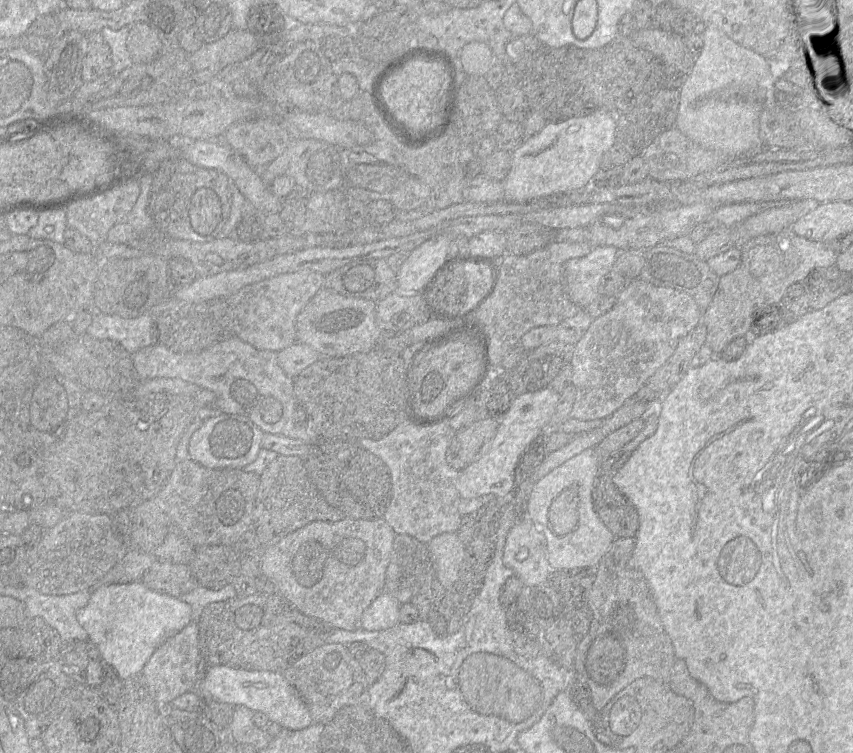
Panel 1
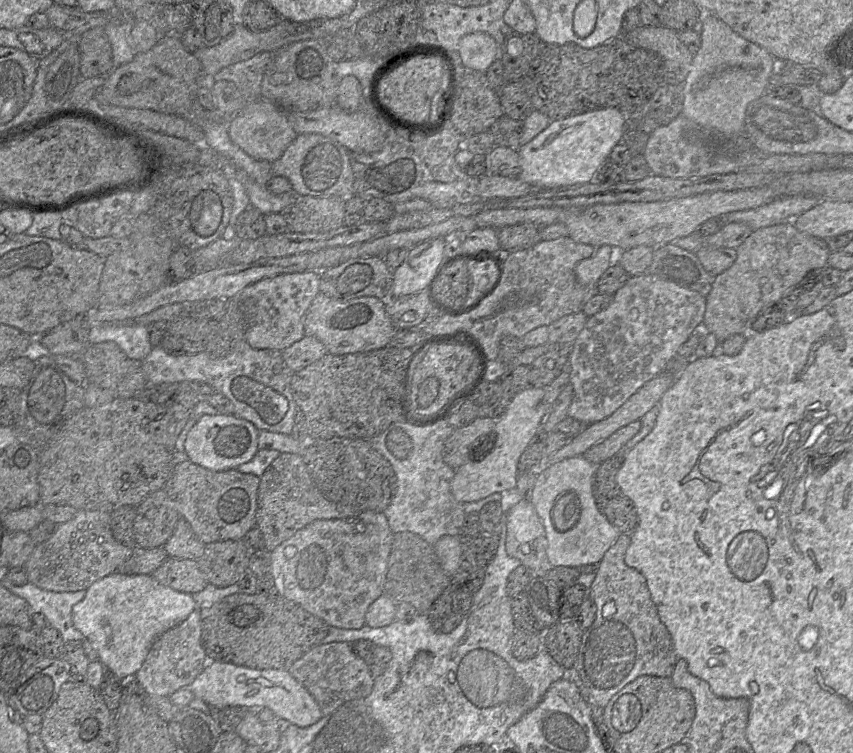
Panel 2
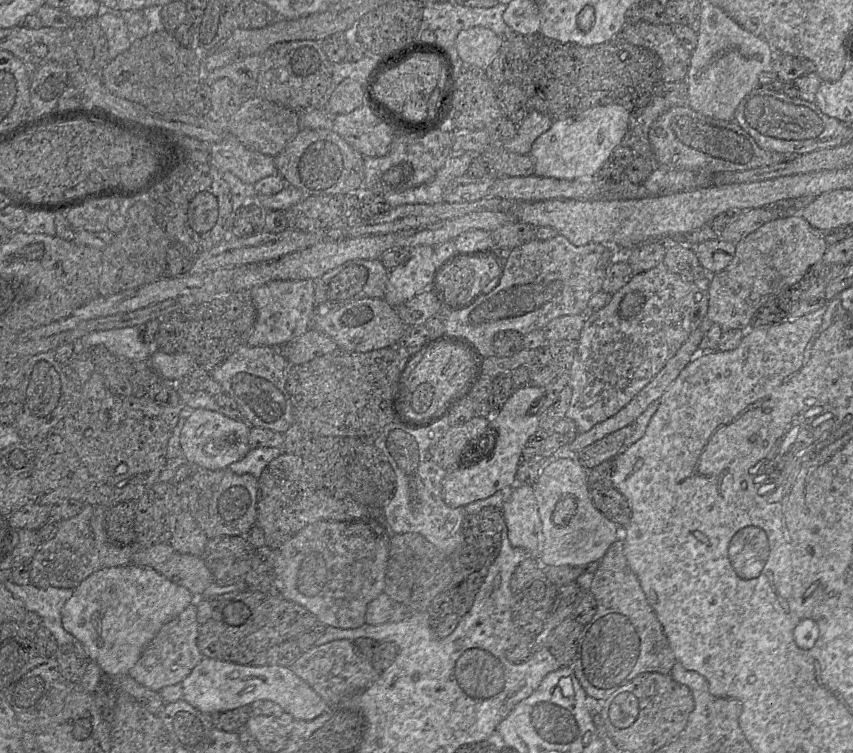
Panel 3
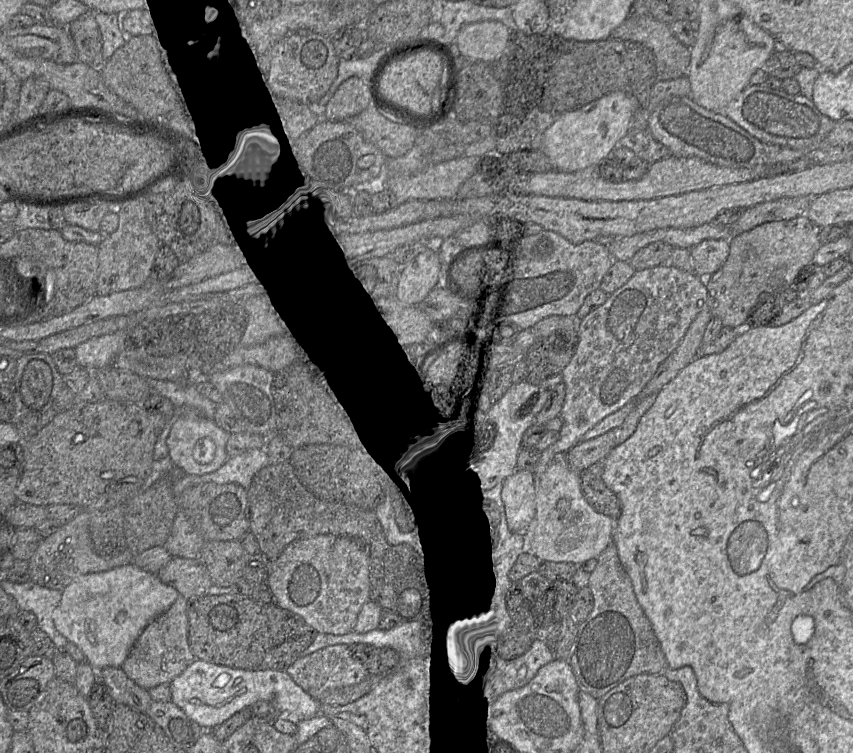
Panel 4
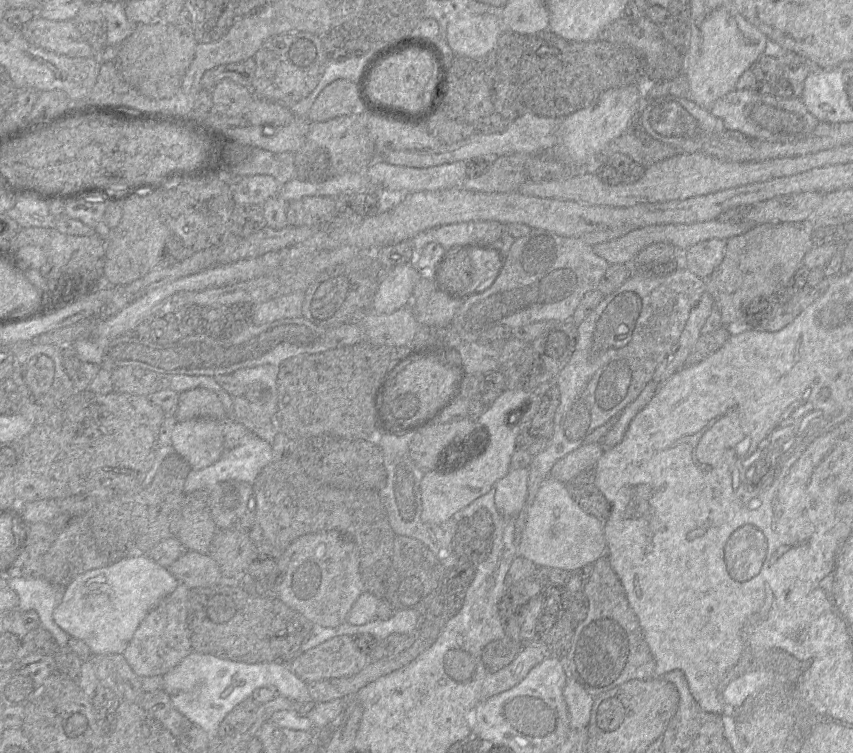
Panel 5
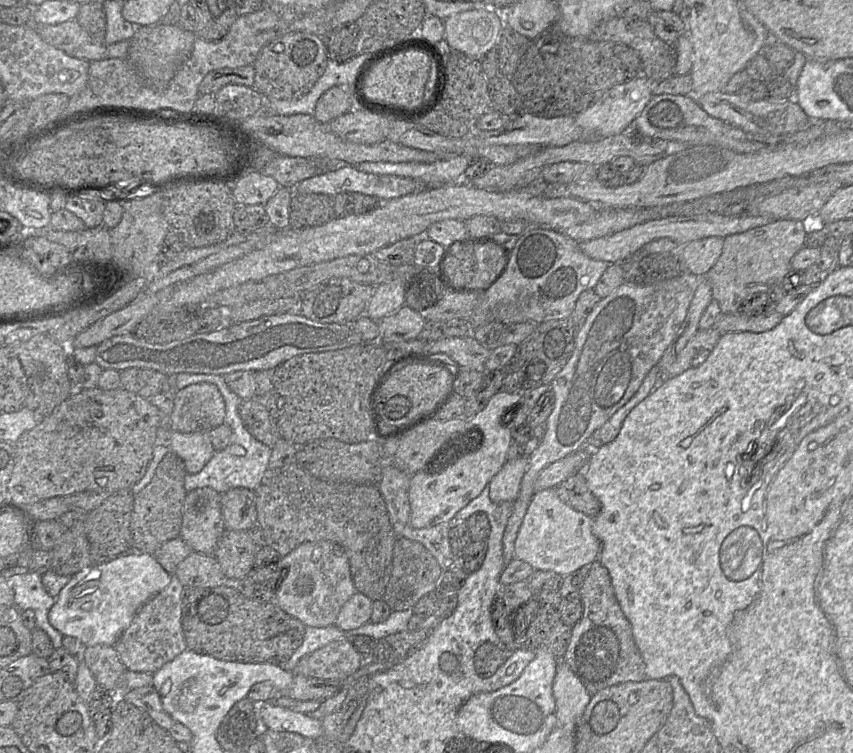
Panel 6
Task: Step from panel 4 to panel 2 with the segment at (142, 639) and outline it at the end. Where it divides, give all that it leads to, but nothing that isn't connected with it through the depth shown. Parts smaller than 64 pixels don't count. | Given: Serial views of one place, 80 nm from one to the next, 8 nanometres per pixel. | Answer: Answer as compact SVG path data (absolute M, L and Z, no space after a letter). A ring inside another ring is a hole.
M195 608L183 622L154 641L134 679L146 694L169 698L177 690L189 688L208 662L201 640L200 609Z

